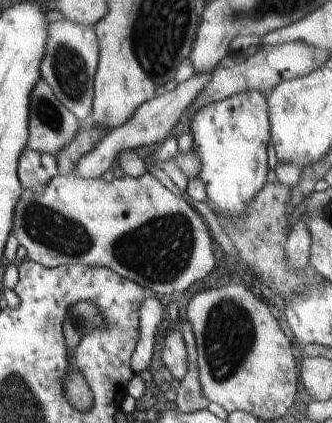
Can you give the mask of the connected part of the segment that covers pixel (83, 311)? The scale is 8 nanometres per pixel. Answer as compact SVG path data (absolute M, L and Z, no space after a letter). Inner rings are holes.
M77 302L71 308L67 308L67 316L63 321L63 334L65 334L65 344L69 348L80 344L81 338L93 330L93 328L103 328L105 320L99 312L97 306L91 302Z

